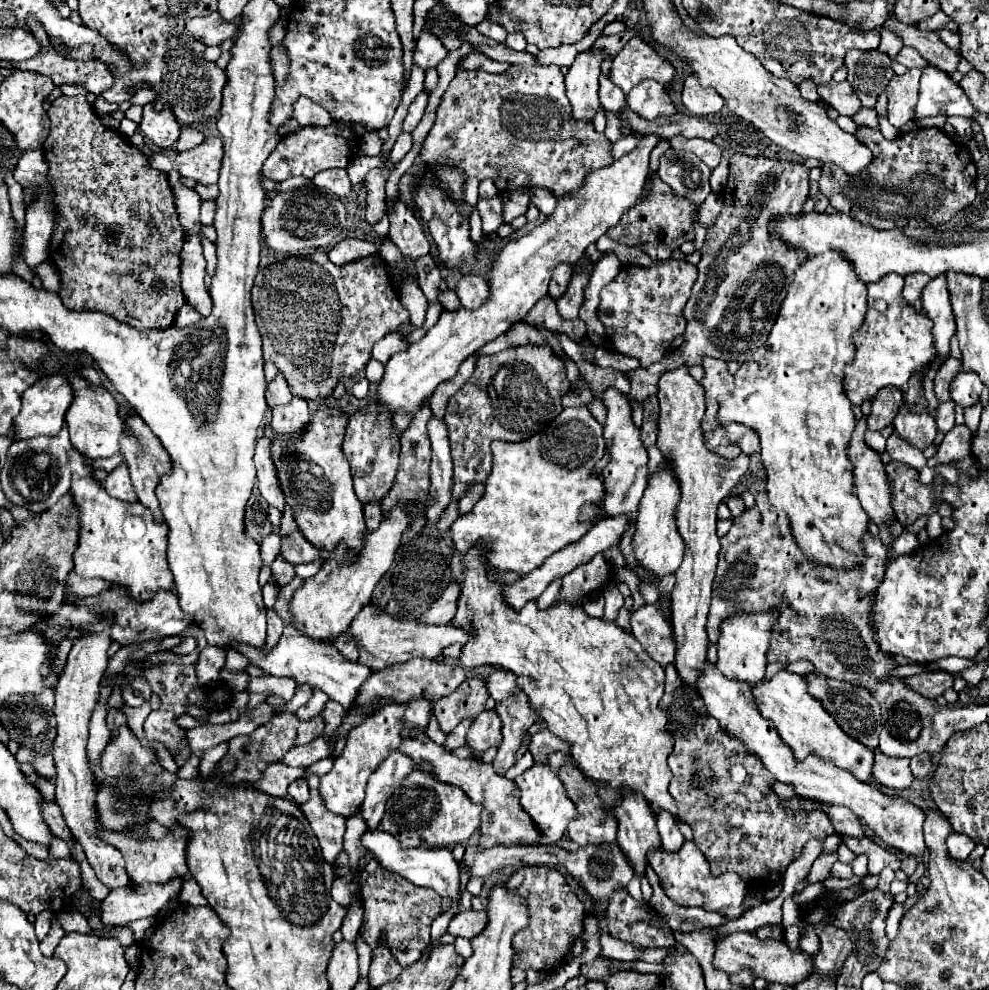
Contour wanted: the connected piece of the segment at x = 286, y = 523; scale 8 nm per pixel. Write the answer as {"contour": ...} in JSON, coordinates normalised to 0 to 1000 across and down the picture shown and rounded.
{"contour":[[[293,510],[287,512],[287,520],[285,520],[285,528],[283,528],[283,542],[289,542],[293,538],[301,536],[301,528],[297,524],[297,516]]]}

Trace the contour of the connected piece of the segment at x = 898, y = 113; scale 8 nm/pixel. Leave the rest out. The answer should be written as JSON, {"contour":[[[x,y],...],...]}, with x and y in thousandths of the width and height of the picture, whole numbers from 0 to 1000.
{"contour":[[[918,70],[914,76],[905,76],[897,86],[897,119],[906,130],[924,120],[928,82],[930,82],[930,72]]]}

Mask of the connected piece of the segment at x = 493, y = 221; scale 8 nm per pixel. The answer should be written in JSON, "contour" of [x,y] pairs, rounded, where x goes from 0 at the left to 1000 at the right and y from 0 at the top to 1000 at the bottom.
{"contour":[[[506,197],[495,199],[495,201],[485,201],[483,203],[485,219],[487,219],[487,231],[489,235],[502,233],[506,227],[510,227],[510,201]]]}

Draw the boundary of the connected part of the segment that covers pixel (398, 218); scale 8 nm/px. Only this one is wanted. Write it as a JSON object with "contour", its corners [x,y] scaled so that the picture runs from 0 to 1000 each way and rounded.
{"contour":[[[400,201],[400,209],[396,215],[392,215],[392,219],[394,219],[392,237],[394,237],[396,245],[400,245],[404,249],[406,258],[419,260],[419,262],[433,258],[435,245],[429,237],[425,223],[419,219],[419,213],[415,211],[415,207]]]}

